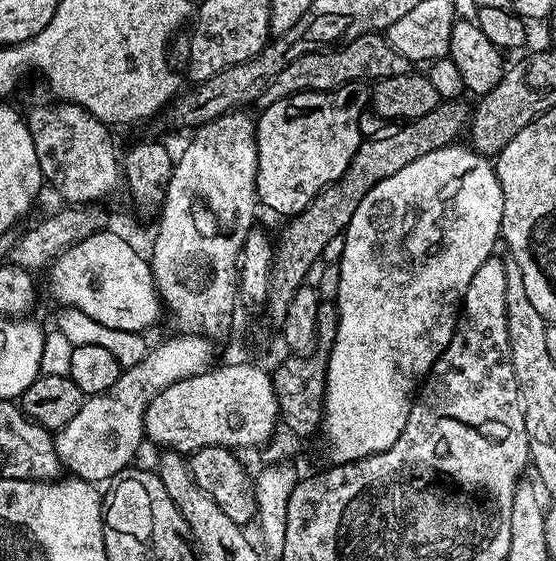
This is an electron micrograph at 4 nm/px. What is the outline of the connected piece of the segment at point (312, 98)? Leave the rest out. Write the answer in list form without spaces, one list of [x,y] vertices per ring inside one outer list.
[[[362,82],[346,83],[333,91],[302,91],[299,95],[290,95],[276,103],[266,104],[262,108],[264,111],[255,119],[255,193],[258,202],[282,217],[299,215],[330,183],[342,179],[359,148],[359,118],[368,107],[369,91]]]

